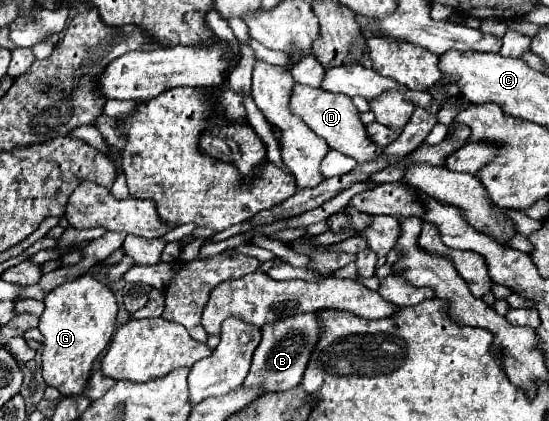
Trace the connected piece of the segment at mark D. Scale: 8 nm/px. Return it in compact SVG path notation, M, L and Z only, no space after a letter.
M295 83L295 89L291 91L291 113L301 117L321 139L327 141L331 149L353 157L357 163L373 161L379 153L383 153L383 149L373 145L371 139L367 137L365 125L359 121L359 111L353 105L351 97L347 95L327 93L325 89L315 89L309 85Z

